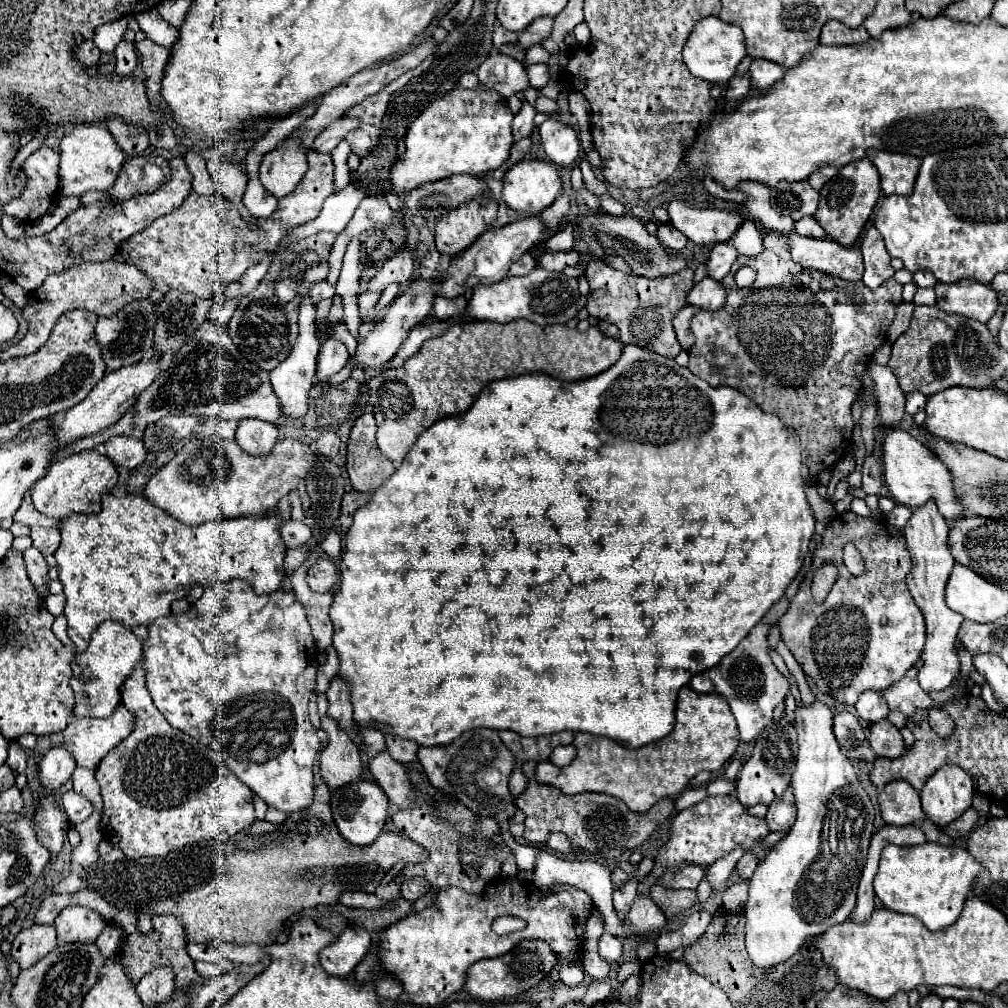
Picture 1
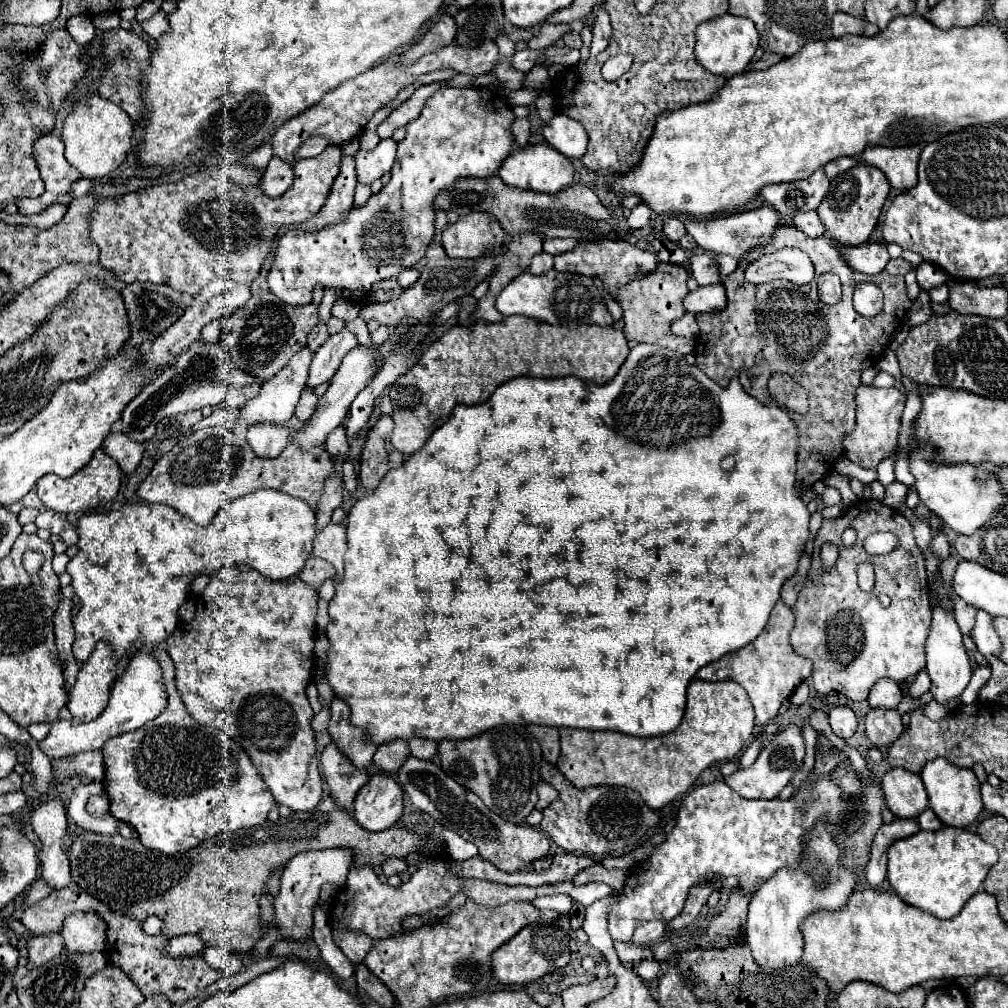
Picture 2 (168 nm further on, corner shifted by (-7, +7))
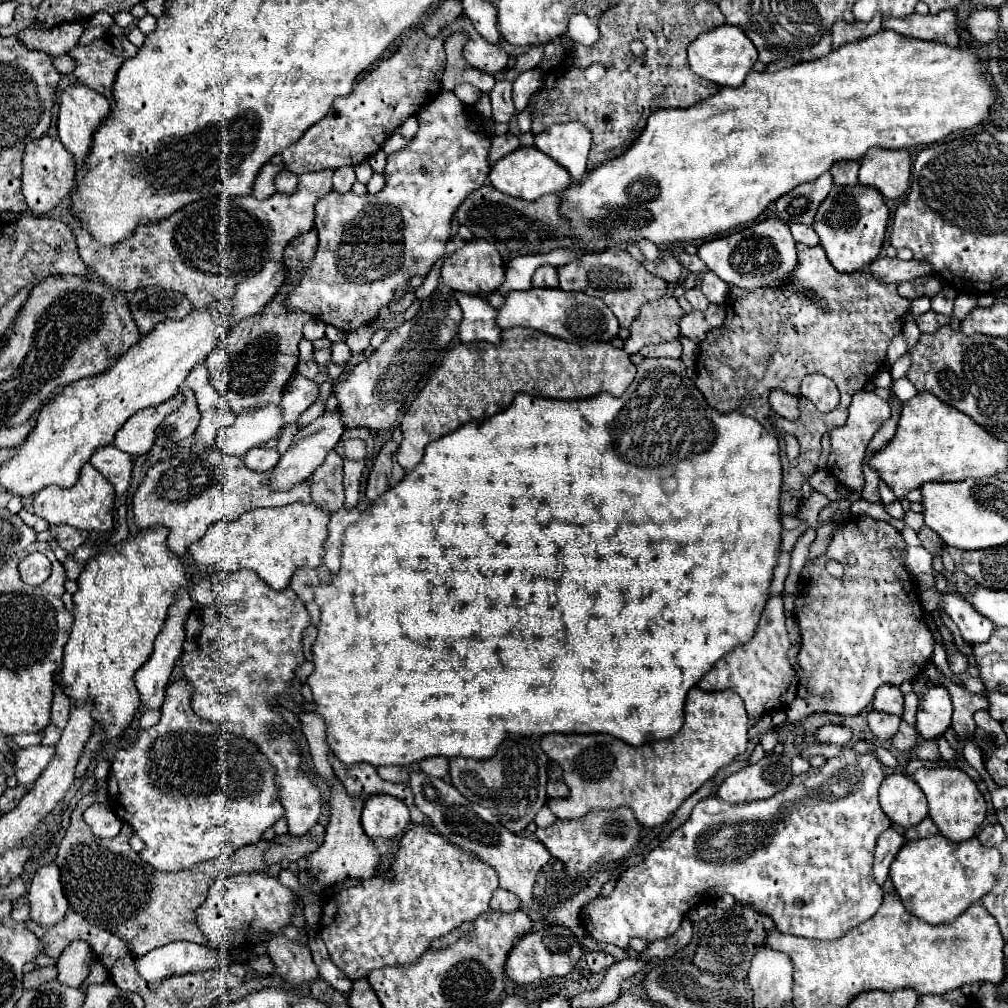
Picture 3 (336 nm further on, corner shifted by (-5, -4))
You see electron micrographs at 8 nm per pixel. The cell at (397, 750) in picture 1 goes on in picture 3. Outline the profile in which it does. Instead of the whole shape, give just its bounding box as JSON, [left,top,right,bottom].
[419,757,449,777]

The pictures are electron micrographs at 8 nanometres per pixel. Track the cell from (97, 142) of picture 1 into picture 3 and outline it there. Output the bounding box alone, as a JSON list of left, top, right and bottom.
[57,83,111,165]

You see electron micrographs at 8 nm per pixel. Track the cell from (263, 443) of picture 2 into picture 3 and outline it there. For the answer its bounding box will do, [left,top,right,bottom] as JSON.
[245,447,279,471]

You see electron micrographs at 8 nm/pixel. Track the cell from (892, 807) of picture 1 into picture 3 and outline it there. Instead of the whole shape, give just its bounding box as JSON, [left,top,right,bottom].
[879,775,927,829]

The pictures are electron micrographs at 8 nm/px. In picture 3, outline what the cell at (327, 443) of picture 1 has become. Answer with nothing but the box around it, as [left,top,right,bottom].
[309,451,345,515]

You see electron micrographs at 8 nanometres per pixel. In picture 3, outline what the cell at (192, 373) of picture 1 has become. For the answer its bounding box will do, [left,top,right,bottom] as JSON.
[113,393,183,455]

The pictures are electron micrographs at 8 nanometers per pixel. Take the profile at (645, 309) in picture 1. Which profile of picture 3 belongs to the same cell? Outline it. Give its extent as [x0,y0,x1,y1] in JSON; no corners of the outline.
[625,295,683,355]

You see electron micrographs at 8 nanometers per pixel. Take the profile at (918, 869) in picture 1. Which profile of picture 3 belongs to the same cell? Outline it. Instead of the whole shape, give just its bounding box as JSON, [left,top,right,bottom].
[889,835,1001,925]

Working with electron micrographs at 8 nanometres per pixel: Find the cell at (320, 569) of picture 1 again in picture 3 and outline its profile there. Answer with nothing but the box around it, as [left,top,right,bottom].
[291,565,331,603]

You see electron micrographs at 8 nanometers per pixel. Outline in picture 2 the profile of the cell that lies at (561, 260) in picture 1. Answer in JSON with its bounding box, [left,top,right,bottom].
[555,240,657,300]

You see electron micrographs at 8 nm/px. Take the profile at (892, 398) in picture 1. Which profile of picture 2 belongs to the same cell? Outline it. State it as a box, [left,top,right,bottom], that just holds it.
[843,388,907,468]

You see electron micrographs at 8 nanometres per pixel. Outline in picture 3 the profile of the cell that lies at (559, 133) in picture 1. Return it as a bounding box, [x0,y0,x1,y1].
[535,123,591,179]

